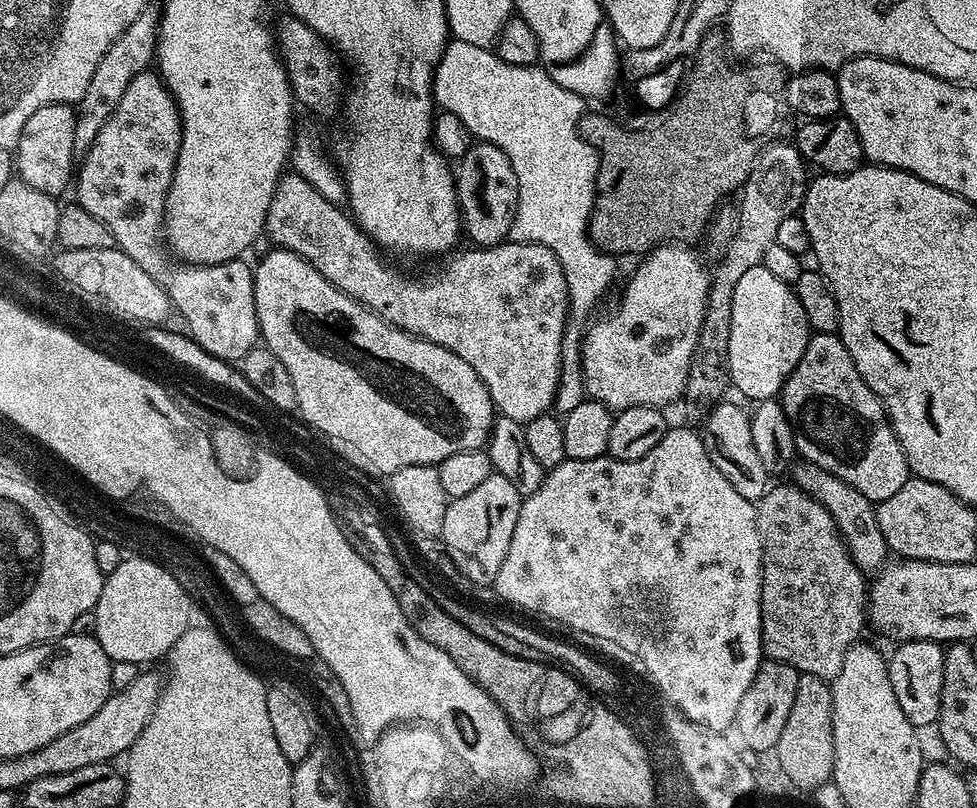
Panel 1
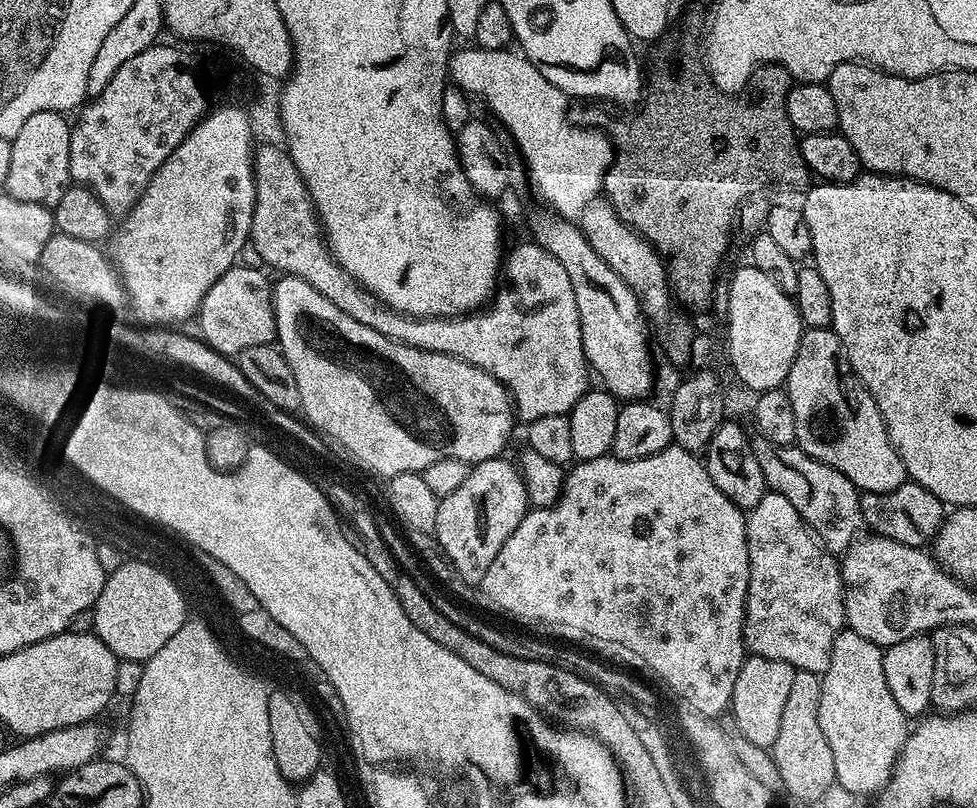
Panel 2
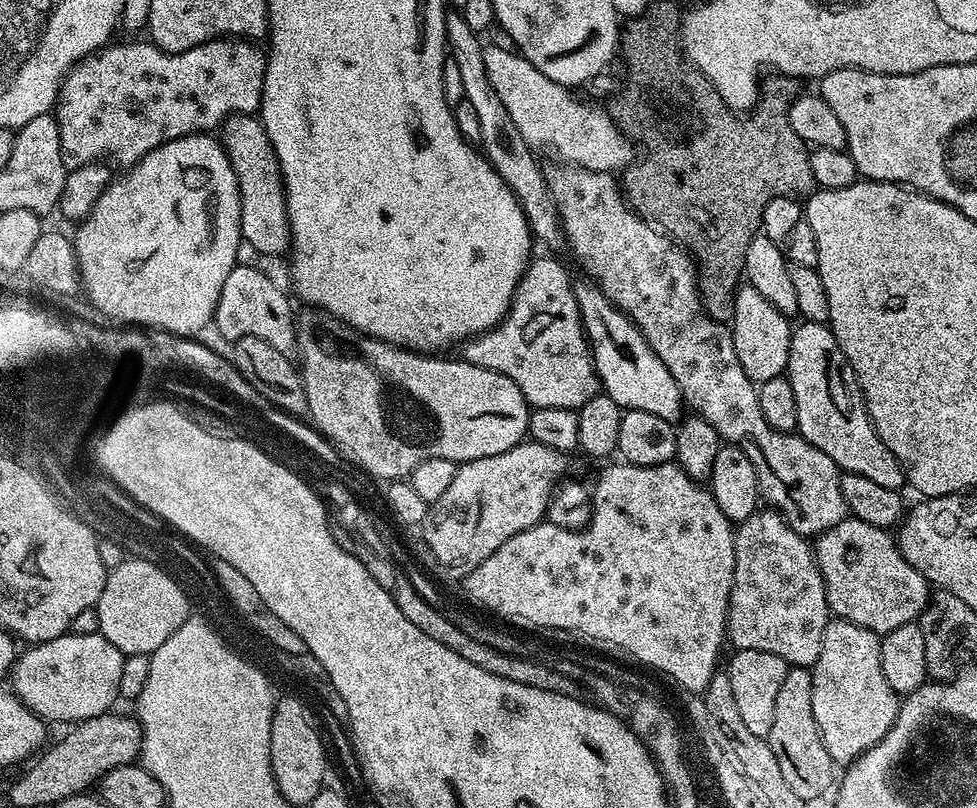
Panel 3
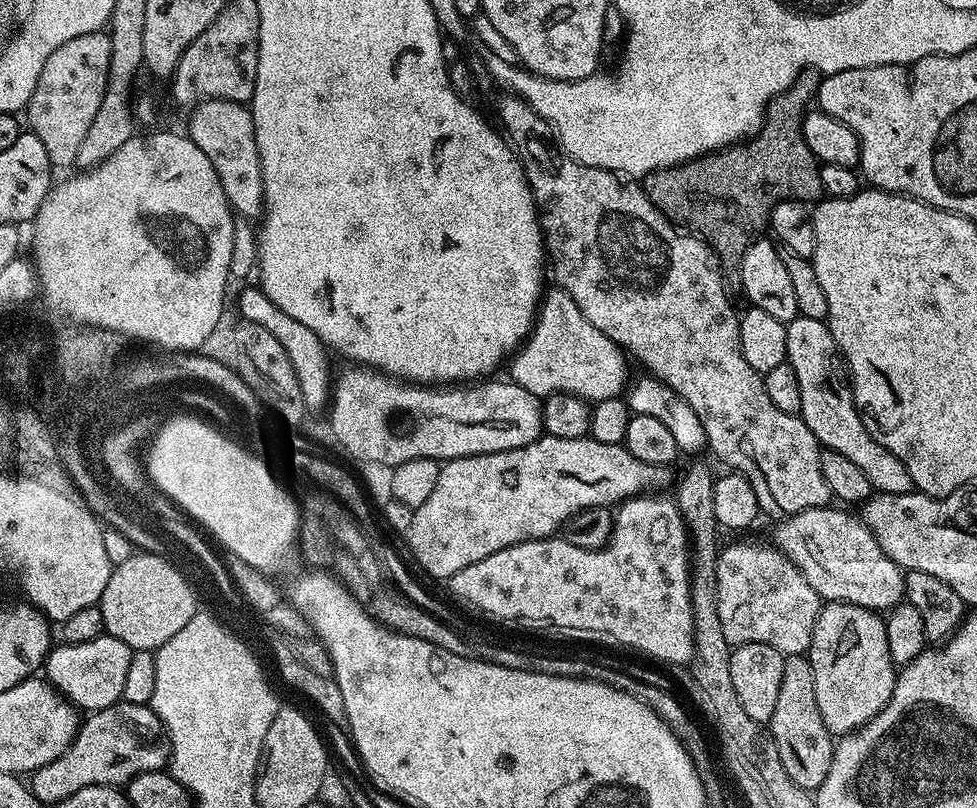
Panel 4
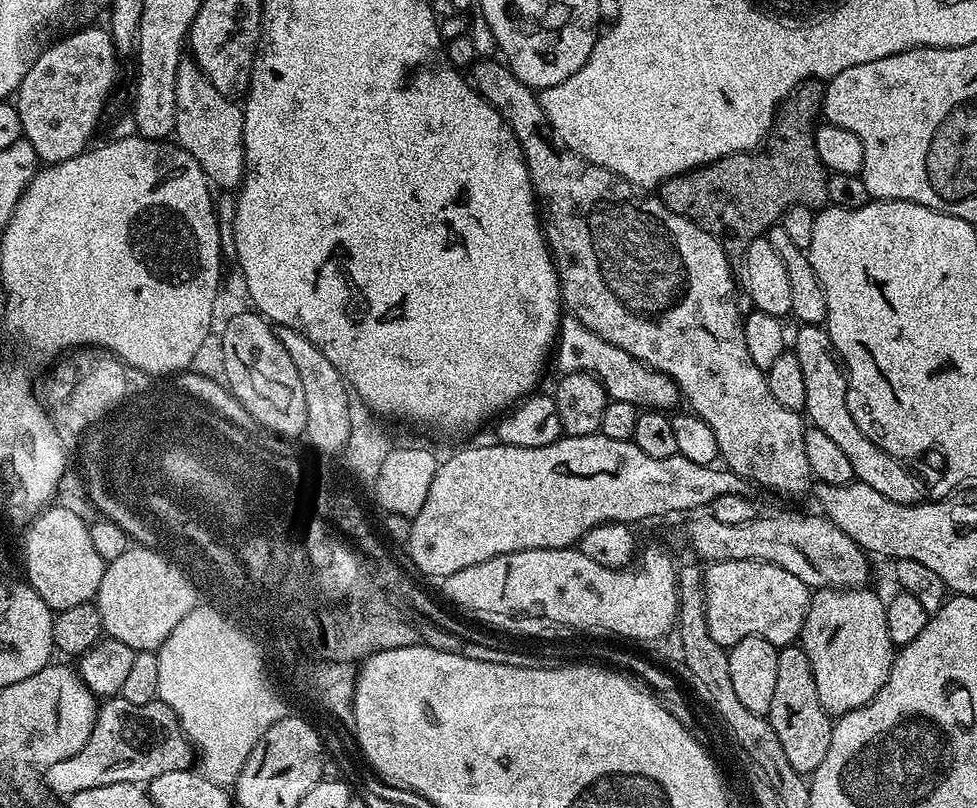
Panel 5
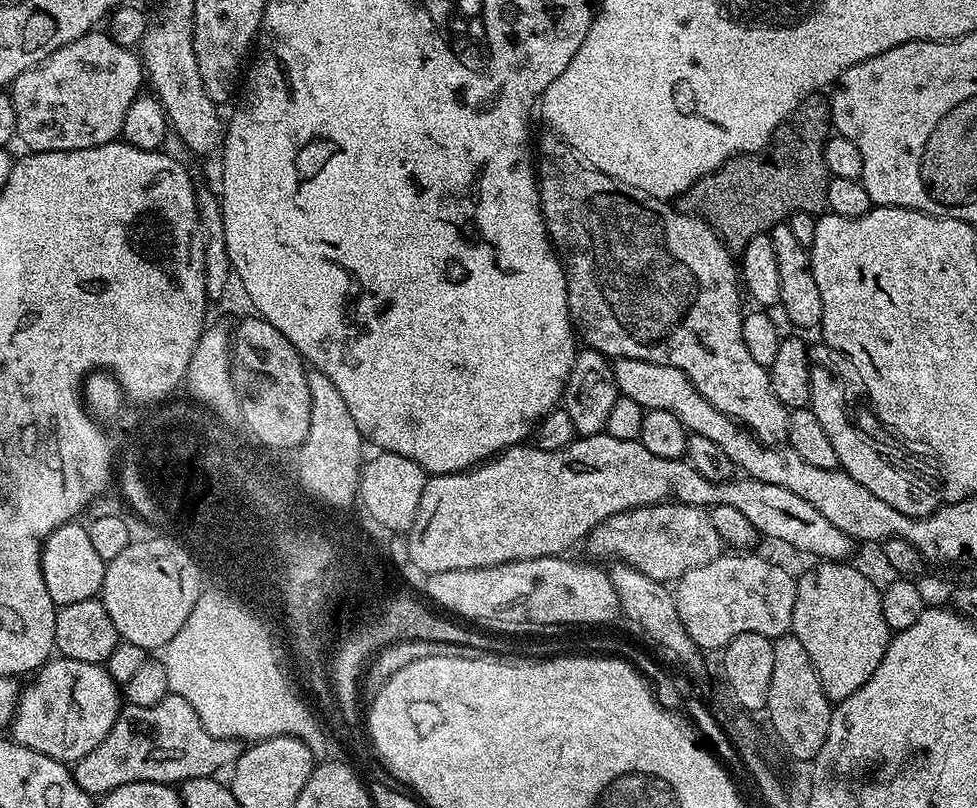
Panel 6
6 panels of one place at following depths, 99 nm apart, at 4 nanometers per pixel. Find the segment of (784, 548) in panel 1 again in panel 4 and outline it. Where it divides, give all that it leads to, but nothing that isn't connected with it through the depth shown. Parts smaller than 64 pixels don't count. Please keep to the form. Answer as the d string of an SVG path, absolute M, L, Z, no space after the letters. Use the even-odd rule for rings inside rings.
M744 540L741 544L719 549L716 557L716 593L722 634L726 634L726 642L733 646L762 642L766 646L774 646L774 650L785 656L803 656L810 646L814 622L818 622L822 601L814 586L806 582L802 570L798 570L798 566L794 566L794 562L790 562L790 558L775 543L767 543L755 544L752 540Z

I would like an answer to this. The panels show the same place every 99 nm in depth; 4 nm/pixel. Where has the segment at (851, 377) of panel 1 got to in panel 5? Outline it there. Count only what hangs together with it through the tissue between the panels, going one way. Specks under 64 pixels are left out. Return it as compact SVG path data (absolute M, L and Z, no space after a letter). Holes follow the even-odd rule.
M800 324L797 329L794 351L798 362L802 362L802 378L806 378L804 412L811 427L822 430L822 434L829 436L844 451L850 466L854 466L854 474L859 483L878 490L878 494L890 498L890 502L925 503L926 496L923 490L916 488L920 480L908 469L911 467L879 448L874 441L866 438L866 434L862 434L862 430L858 430L858 422L854 422L848 409L848 377L835 353L836 347L827 327L819 324Z

